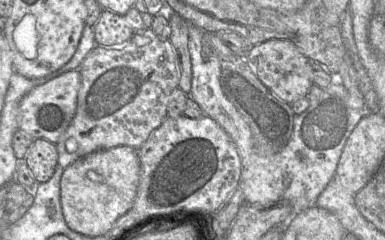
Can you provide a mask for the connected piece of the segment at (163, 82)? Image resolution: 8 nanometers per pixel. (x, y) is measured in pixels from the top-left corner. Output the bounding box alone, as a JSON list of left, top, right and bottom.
[56,28,178,168]

